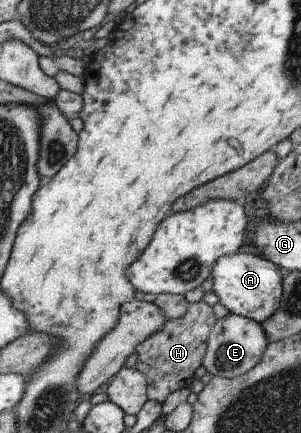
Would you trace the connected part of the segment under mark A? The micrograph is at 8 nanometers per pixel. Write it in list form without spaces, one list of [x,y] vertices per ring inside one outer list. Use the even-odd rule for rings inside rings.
[[[236,252],[231,256],[219,257],[212,266],[211,292],[222,307],[230,314],[244,316],[263,324],[278,309],[283,290],[282,270],[263,257]]]

